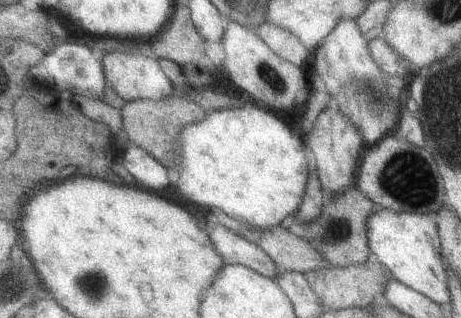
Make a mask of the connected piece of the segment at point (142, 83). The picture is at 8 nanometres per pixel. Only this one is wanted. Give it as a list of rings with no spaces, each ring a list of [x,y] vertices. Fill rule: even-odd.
[[[111,51],[103,59],[107,81],[127,103],[135,99],[173,97],[173,85],[159,65],[159,59],[139,53]]]

